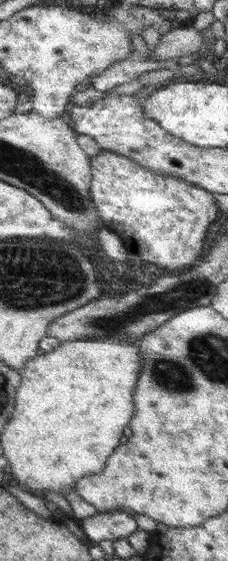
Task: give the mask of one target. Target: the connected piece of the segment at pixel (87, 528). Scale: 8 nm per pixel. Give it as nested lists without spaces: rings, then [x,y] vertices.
[[[123,511],[98,513],[79,522],[84,534],[91,544],[100,544],[104,540],[126,539],[138,530],[138,522],[132,515]]]

